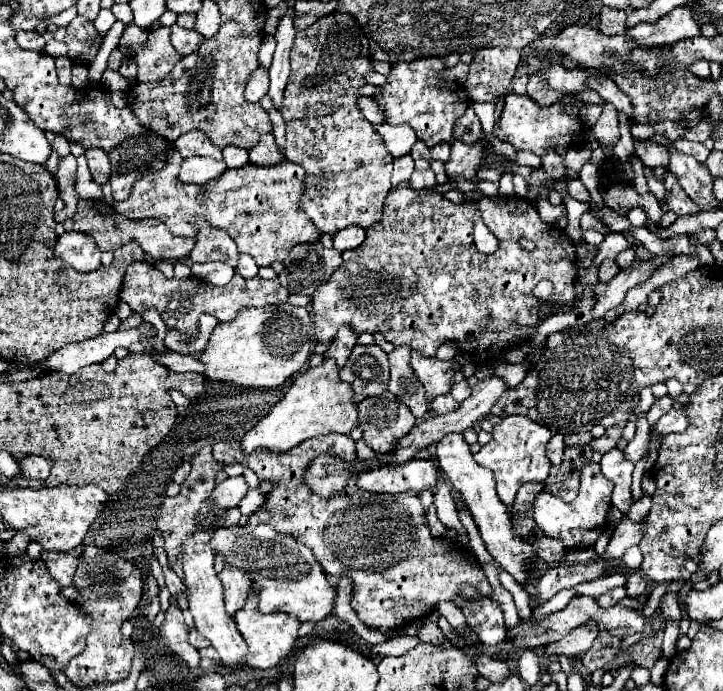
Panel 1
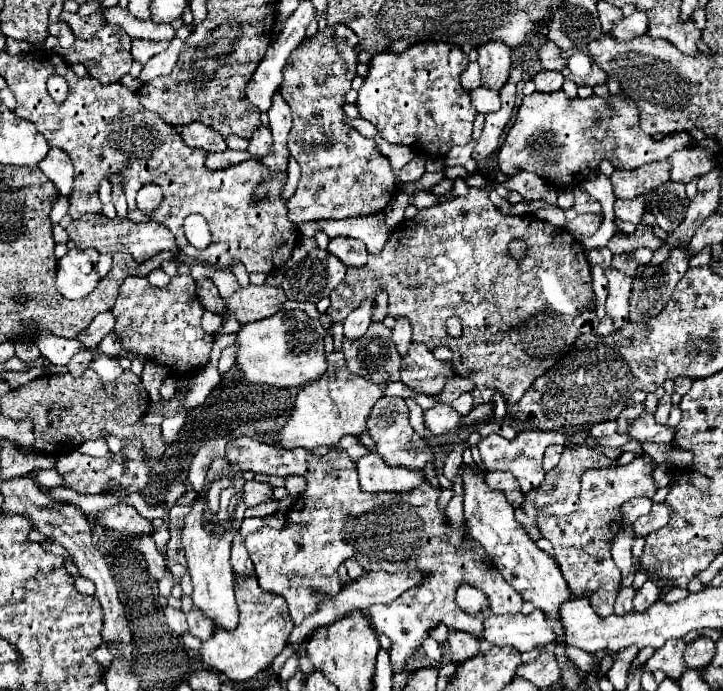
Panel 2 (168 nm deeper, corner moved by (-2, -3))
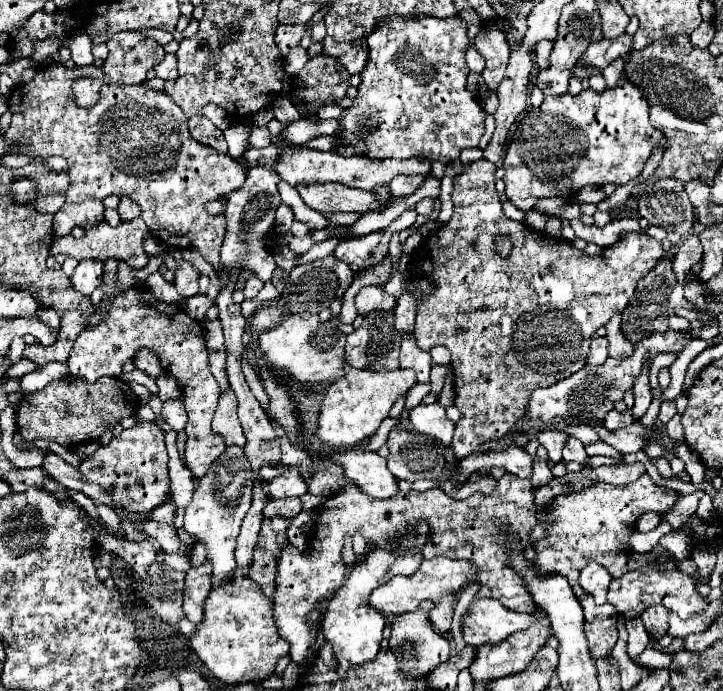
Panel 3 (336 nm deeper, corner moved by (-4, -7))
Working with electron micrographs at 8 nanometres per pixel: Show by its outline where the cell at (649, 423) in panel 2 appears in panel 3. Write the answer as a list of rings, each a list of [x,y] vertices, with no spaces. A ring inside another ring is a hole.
[[[634,422],[632,426],[626,426],[626,428],[620,428],[620,430],[608,430],[604,424],[596,424],[594,430],[596,430],[596,434],[600,436],[602,442],[612,446],[620,454],[638,452],[648,436],[652,436],[652,438],[656,436],[654,428],[646,430],[640,422]]]

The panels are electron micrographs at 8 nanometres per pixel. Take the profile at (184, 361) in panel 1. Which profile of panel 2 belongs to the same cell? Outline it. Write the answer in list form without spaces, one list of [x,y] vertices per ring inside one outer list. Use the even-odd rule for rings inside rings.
[[[228,346],[228,348],[224,348],[224,352],[222,352],[222,356],[220,356],[218,372],[224,376],[224,374],[232,368],[232,362],[234,362],[234,346]]]

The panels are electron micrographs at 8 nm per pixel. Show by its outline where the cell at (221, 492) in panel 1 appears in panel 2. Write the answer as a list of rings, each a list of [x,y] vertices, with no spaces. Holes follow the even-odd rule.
[[[246,482],[244,484],[244,492],[242,492],[242,500],[246,502],[246,506],[256,506],[260,502],[268,502],[272,498],[272,488],[264,482]]]

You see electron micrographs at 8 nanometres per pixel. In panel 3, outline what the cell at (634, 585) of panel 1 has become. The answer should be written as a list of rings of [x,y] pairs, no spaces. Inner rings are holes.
[[[650,606],[648,610],[644,610],[644,614],[640,618],[642,618],[642,622],[644,622],[644,626],[652,638],[666,636],[668,610],[664,610],[664,606]]]

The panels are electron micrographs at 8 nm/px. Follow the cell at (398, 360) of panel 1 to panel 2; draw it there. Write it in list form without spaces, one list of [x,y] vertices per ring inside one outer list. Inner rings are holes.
[[[398,318],[394,328],[392,328],[392,340],[396,344],[396,350],[398,354],[404,358],[408,354],[408,348],[412,344],[412,328],[410,328],[410,322],[406,322],[406,318]]]

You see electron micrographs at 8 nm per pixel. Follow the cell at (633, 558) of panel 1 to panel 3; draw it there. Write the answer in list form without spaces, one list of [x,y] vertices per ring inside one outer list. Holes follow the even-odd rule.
[[[662,522],[656,530],[652,530],[652,532],[648,532],[648,534],[634,532],[632,538],[630,538],[630,546],[632,546],[634,552],[640,552],[640,554],[650,552],[650,550],[660,542],[660,538],[662,538],[664,534],[668,534],[670,530],[672,530],[672,526],[666,524],[666,522]]]

